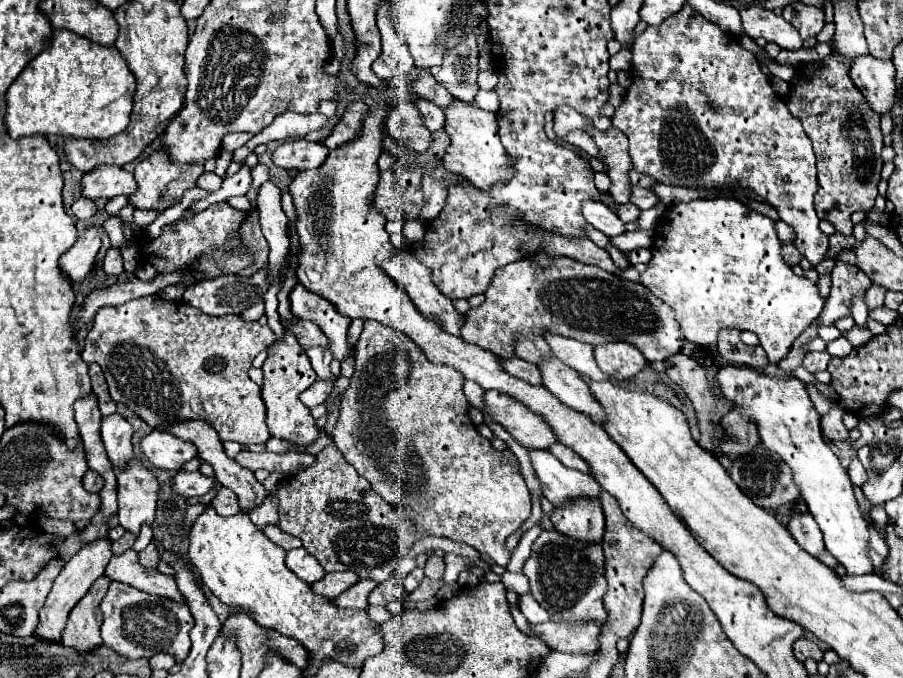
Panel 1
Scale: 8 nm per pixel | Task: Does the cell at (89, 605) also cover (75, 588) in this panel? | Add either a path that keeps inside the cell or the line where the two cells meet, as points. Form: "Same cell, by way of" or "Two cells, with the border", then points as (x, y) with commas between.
Two cells, with the border (61, 642), (72, 608), (88, 593), (90, 586), (100, 576), (104, 575)

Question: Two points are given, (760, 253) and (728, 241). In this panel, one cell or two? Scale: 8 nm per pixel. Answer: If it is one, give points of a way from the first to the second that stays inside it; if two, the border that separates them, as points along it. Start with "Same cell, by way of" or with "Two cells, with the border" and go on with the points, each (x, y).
Same cell, by way of (743, 253)

